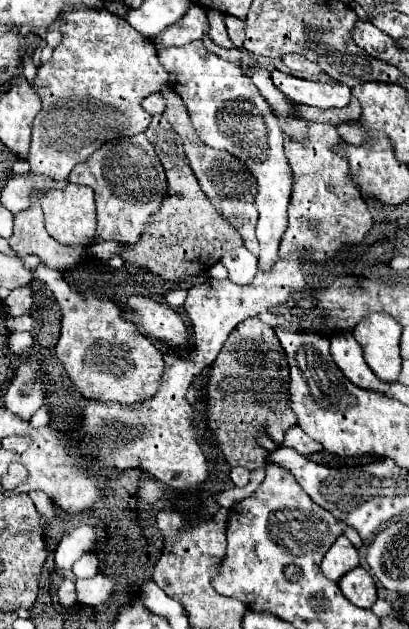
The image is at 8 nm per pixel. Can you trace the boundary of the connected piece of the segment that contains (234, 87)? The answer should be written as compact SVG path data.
M200 40L180 48L158 51L158 60L170 74L168 86L182 98L188 108L196 134L216 150L224 150L242 160L250 174L256 178L256 208L260 214L256 236L260 242L260 268L268 270L278 256L278 244L288 226L288 204L292 194L292 166L284 158L282 128L266 98L258 94L252 80L242 74L242 68L230 64L216 54L208 52Z

